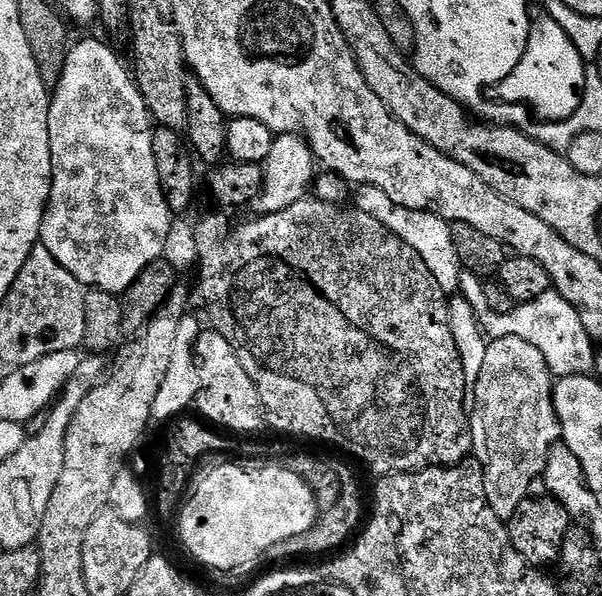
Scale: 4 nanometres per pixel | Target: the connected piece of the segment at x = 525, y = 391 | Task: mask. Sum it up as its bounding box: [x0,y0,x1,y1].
[469,337,560,517]

